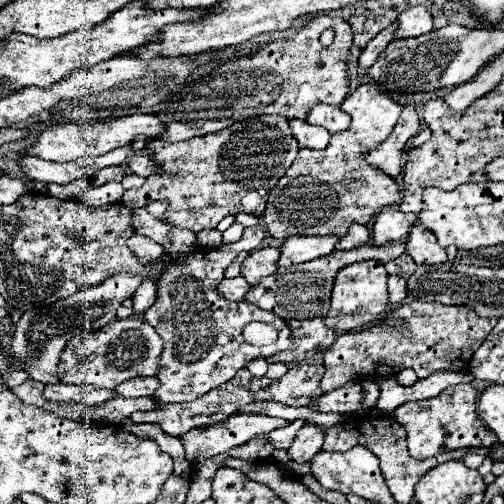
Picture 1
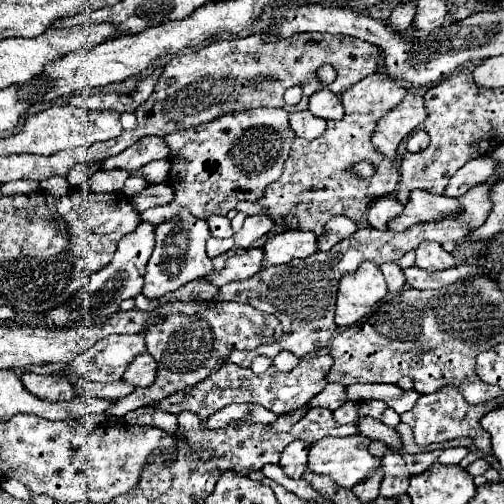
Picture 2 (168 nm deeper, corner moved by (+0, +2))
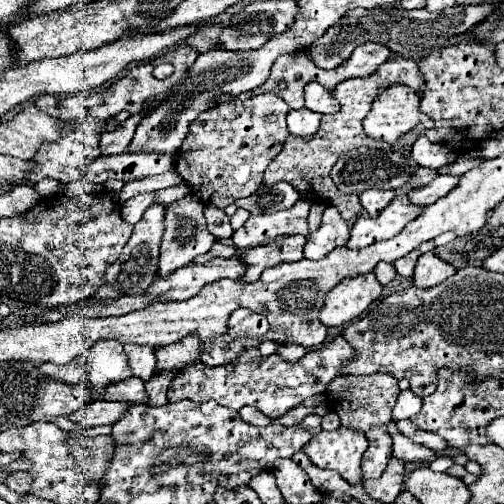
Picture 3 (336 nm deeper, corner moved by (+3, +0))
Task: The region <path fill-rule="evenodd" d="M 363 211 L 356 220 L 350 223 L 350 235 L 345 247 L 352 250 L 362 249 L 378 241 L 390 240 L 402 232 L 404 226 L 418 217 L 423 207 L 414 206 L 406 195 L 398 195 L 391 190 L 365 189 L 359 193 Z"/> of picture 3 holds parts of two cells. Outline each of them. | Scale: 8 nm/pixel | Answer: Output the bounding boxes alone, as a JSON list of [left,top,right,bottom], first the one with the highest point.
[[359,189,396,216],[345,195,422,250]]

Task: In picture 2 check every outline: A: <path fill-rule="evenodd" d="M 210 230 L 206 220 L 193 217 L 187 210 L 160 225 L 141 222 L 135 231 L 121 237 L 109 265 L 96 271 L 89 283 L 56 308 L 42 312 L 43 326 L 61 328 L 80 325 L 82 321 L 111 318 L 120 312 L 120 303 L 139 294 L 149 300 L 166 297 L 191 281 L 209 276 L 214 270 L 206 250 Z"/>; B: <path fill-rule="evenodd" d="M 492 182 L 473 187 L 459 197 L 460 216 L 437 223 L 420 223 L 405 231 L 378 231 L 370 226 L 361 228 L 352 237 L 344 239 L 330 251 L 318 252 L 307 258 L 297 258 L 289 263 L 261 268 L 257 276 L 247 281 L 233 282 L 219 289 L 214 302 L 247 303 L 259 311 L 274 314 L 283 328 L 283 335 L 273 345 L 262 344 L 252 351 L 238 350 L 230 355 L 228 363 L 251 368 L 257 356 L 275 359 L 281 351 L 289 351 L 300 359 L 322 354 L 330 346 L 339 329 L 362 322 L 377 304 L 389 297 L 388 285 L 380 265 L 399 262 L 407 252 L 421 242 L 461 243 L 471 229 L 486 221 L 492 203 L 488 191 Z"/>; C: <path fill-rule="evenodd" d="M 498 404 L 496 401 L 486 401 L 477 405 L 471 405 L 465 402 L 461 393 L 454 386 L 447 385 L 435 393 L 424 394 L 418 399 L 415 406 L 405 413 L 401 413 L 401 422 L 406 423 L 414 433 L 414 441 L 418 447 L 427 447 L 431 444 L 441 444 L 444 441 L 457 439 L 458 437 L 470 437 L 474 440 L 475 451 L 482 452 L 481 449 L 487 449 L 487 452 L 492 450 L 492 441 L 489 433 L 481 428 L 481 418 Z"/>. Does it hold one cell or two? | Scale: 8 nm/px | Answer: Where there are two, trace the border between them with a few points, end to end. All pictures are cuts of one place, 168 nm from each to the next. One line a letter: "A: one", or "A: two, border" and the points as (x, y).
A: two, border (155, 226), (153, 230), (153, 250), (146, 263), (141, 288), (142, 293)
B: two, border (379, 266), (367, 259), (338, 281), (333, 320), (339, 328)
C: one

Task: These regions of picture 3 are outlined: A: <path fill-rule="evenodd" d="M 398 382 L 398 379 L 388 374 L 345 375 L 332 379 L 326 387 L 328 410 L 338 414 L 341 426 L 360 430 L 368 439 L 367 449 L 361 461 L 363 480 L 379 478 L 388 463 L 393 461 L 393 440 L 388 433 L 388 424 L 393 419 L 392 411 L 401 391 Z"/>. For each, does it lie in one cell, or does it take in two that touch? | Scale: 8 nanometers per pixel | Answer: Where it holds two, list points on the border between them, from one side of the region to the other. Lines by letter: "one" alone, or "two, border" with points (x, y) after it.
A: one

